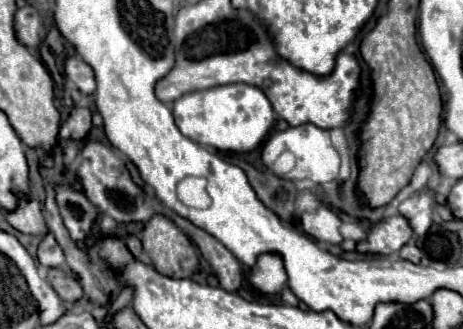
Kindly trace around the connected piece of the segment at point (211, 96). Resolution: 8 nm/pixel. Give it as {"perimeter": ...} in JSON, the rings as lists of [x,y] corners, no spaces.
{"perimeter":[[[244,83],[220,85],[212,89],[186,93],[178,101],[174,101],[172,113],[178,129],[186,137],[190,137],[200,145],[232,153],[244,153],[256,149],[264,141],[274,123],[274,109],[266,99],[266,95],[258,87]]]}

